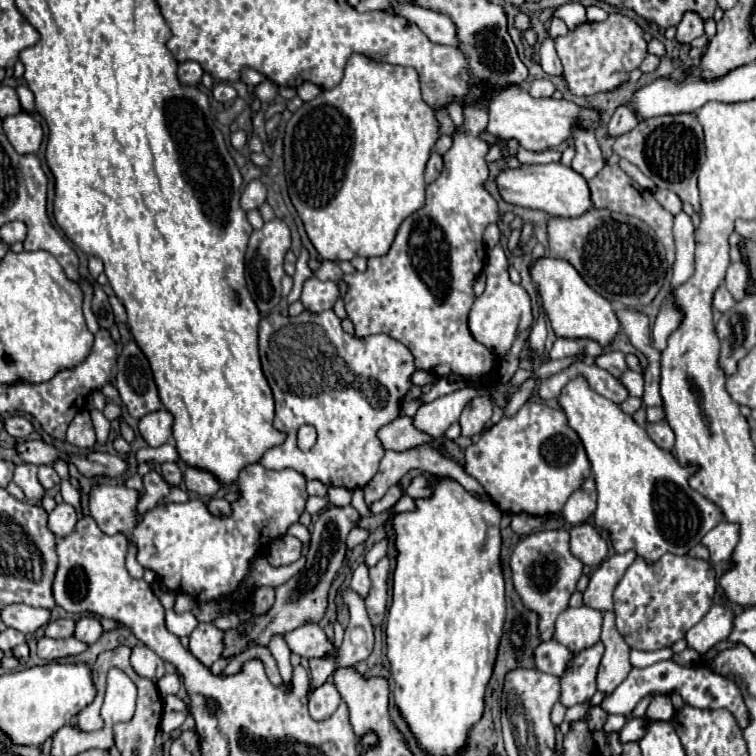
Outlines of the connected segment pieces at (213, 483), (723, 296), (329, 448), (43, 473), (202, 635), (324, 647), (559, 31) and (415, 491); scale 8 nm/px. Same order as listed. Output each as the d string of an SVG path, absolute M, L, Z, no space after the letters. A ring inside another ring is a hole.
M186 467L184 479L186 479L188 491L196 493L204 499L216 497L220 493L220 481L210 471L204 471L204 469L198 469L198 467Z
M720 285L718 291L714 293L714 301L712 301L712 305L714 305L716 311L726 313L728 309L732 309L732 305L736 305L736 301L734 301L734 297L730 295L730 291L728 291L724 285Z
M330 309L322 313L304 311L298 317L280 313L264 317L260 321L260 361L276 401L274 427L286 433L286 441L268 449L260 465L266 469L294 469L306 479L318 479L328 487L362 489L376 475L384 455L376 431L400 415L400 401L412 387L412 373L416 371L412 353L400 341L382 333L364 339L344 333L340 319ZM304 423L314 425L318 431L318 441L310 451L296 447L296 431Z
M40 465L40 467L38 467L38 479L40 479L40 483L42 483L42 487L44 487L46 491L50 491L54 485L60 483L60 477L58 477L56 471L52 469L52 465Z
M200 623L192 635L192 655L210 667L216 659L222 657L224 651L224 631L216 629L212 623Z
M306 623L284 635L288 647L300 657L334 657L336 645L326 637L324 629L314 623Z
M552 17L552 19L550 19L550 29L548 29L548 31L550 31L550 37L556 39L556 37L564 37L564 33L568 33L570 29L566 27L566 23L564 23L562 19Z
M420 475L420 477L416 477L416 479L410 481L410 485L404 489L404 493L410 495L412 499L416 499L416 497L428 497L430 495L430 489L428 489L426 483L428 483L426 481L426 475Z

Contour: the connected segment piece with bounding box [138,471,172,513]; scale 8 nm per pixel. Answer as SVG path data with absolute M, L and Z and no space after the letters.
M150 471L148 475L144 475L144 495L146 495L148 499L142 499L142 501L140 501L138 513L144 513L144 511L152 509L160 499L168 497L170 489L172 489L172 487L160 477L160 473Z

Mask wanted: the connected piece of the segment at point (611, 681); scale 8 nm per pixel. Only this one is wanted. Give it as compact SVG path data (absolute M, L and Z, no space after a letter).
M604 611L604 623L602 623L602 635L600 641L604 643L606 651L598 669L598 691L610 695L630 673L632 665L628 661L630 647L626 645L624 637L620 637L616 625L614 625L614 613Z

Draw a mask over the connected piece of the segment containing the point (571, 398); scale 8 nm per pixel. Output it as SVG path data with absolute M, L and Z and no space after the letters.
M578 375L568 381L558 397L558 403L566 413L568 425L578 433L588 453L598 489L598 509L594 511L594 523L598 529L606 529L610 533L610 541L616 553L626 553L632 549L638 553L638 557L648 561L648 565L652 565L652 561L658 561L664 553L686 555L712 527L722 521L720 509L688 485L688 477L694 473L694 467L682 467L672 453L660 449L648 437L644 427L626 415L620 405L598 395L588 385L586 377Z

